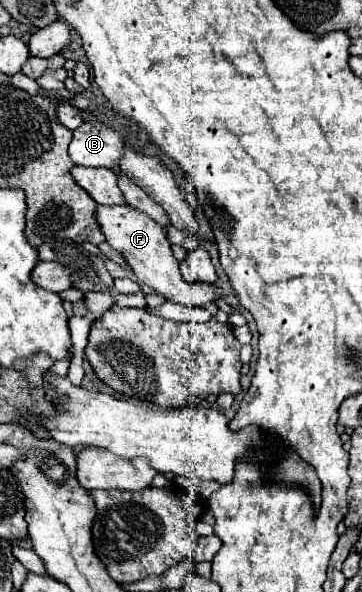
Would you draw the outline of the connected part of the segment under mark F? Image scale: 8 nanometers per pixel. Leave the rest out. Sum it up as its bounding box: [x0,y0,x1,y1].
[96,204,220,306]

